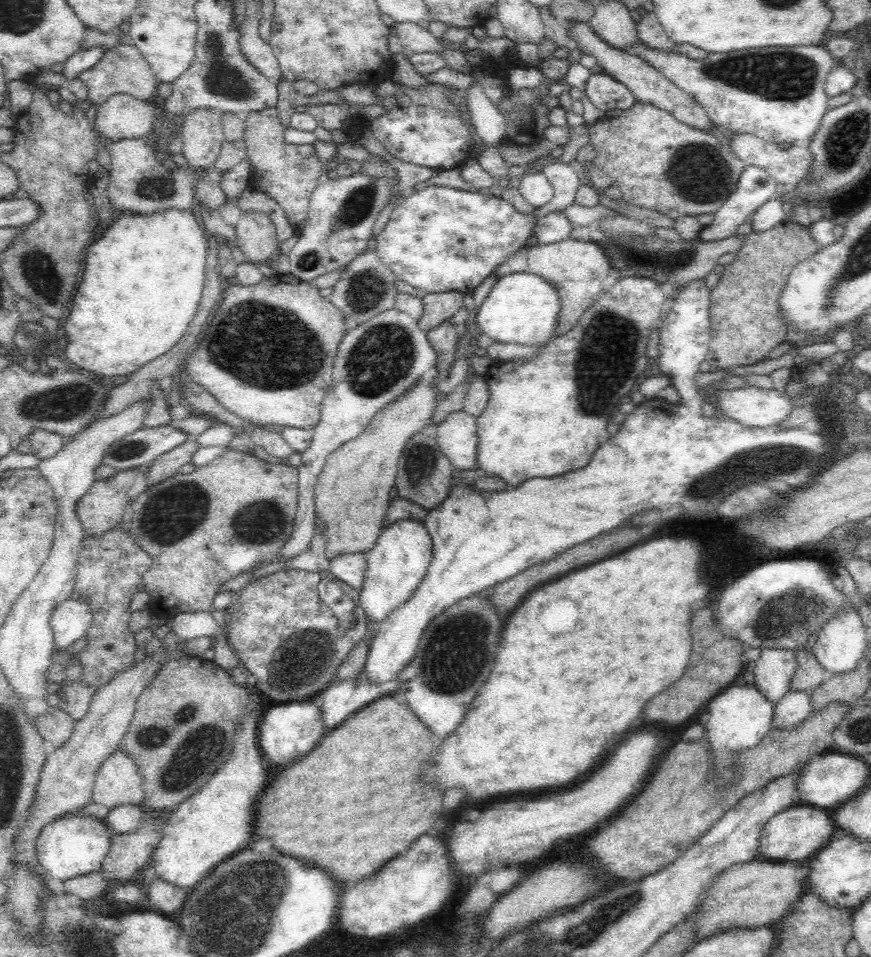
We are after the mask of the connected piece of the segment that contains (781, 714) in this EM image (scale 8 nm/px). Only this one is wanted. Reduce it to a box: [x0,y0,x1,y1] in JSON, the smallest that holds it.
[772,690,812,730]

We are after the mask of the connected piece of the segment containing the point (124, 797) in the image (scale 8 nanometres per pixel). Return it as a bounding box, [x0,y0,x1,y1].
[92,750,144,810]

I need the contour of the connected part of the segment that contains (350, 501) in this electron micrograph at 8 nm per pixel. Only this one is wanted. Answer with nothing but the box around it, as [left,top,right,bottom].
[316,372,442,560]

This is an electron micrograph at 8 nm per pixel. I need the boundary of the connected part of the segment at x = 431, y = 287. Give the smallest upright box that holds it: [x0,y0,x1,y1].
[376,186,536,294]

